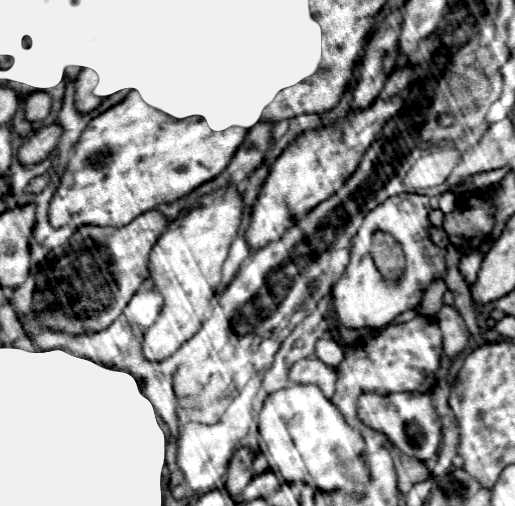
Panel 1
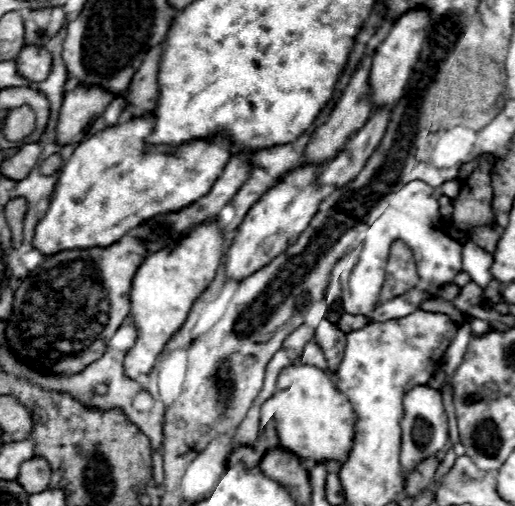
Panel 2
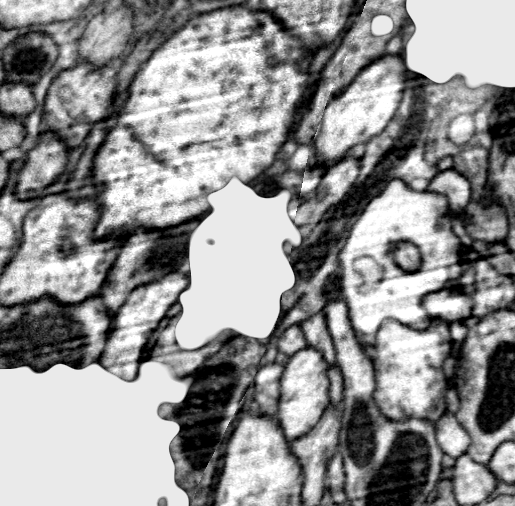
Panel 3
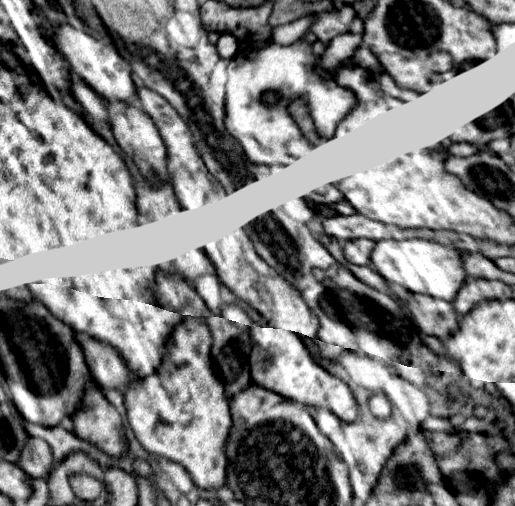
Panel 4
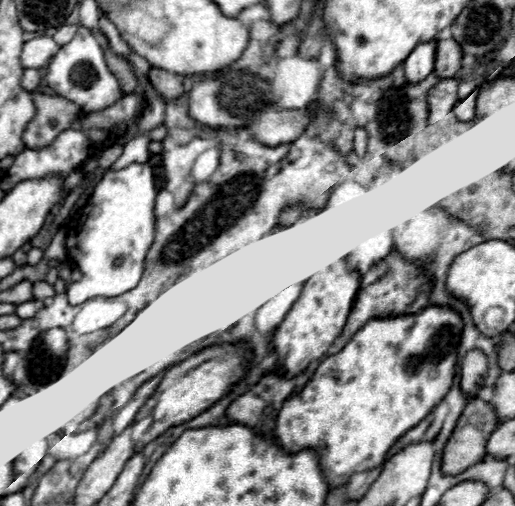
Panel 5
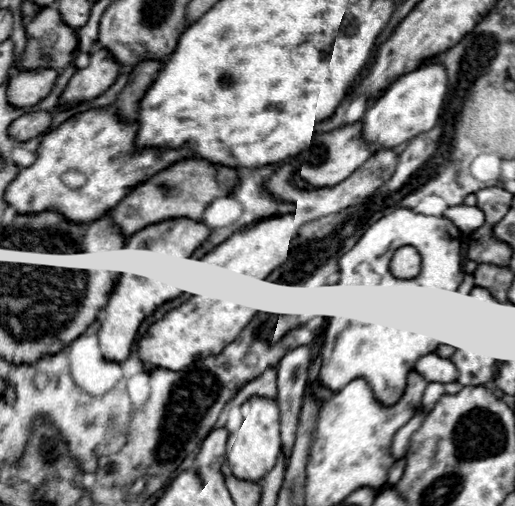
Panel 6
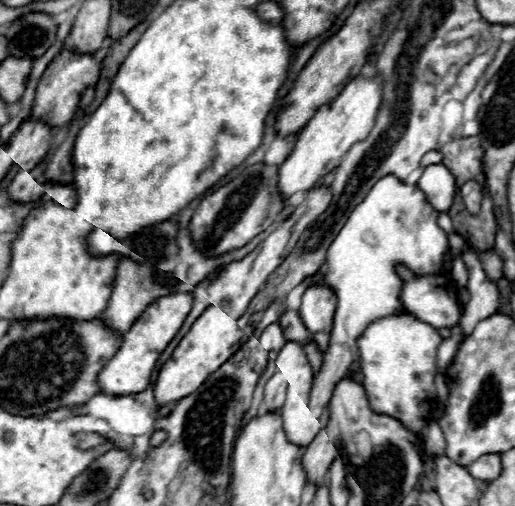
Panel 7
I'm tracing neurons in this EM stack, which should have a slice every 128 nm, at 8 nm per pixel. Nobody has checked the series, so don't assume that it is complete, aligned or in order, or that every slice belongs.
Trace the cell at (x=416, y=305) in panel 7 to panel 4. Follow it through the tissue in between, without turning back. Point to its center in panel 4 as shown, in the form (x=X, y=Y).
(x=344, y=47)

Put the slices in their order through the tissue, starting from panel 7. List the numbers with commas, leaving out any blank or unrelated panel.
7, 3, 6, 4, 2, 1, 5

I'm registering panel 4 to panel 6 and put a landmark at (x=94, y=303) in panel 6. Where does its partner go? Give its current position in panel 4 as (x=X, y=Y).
(x=309, y=427)

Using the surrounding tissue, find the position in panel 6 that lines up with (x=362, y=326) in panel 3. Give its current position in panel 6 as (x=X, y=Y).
(x=334, y=377)

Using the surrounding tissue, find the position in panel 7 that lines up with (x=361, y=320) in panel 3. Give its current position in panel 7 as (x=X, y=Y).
(x=339, y=319)

